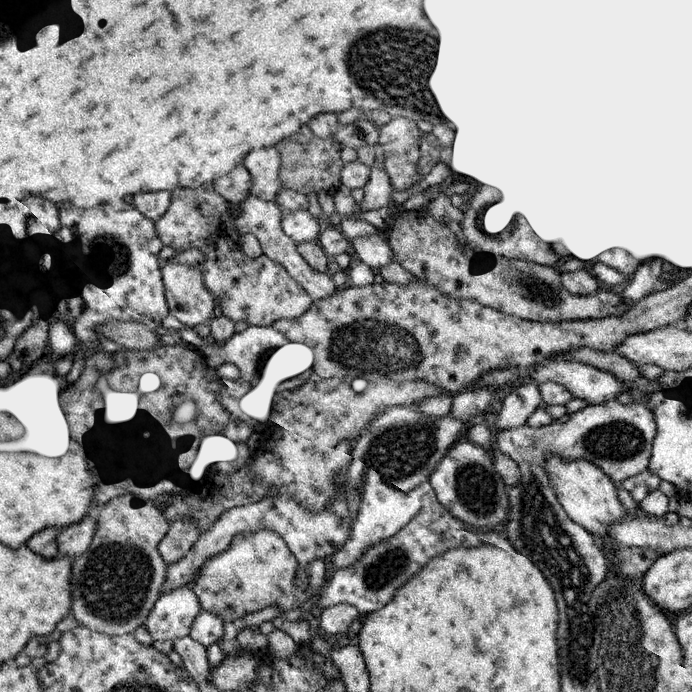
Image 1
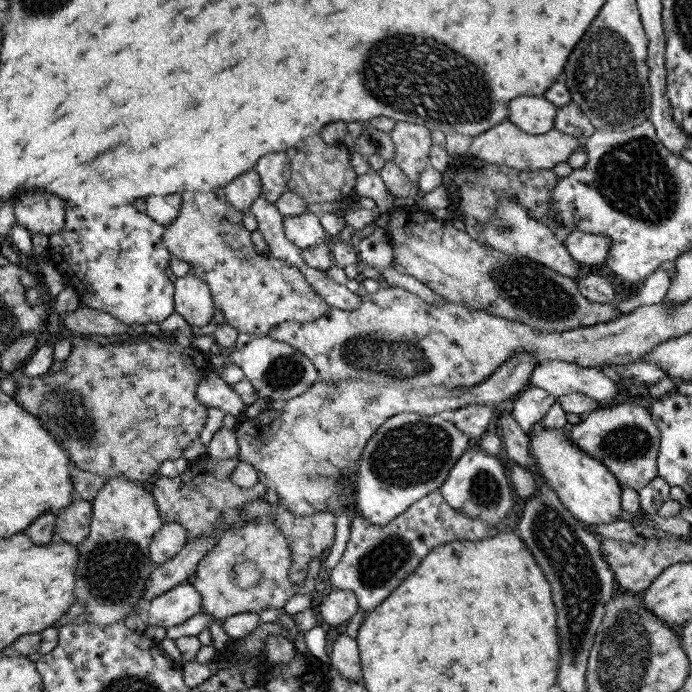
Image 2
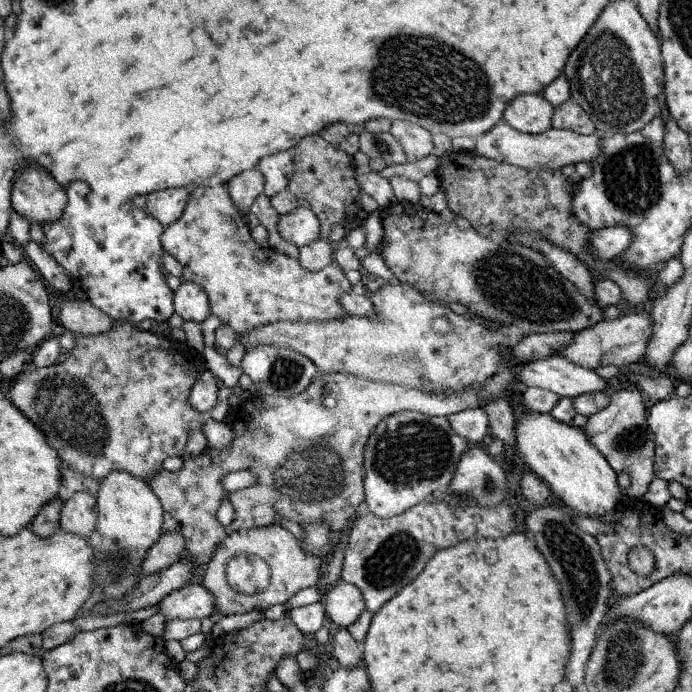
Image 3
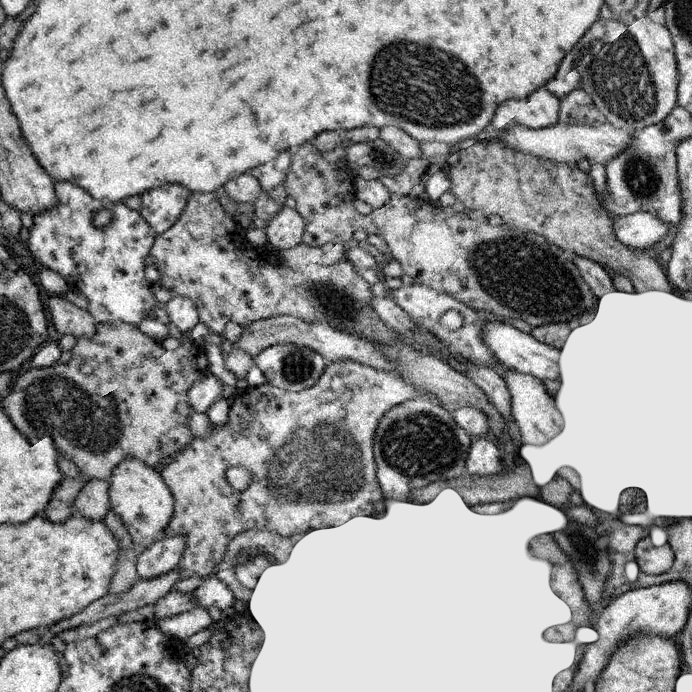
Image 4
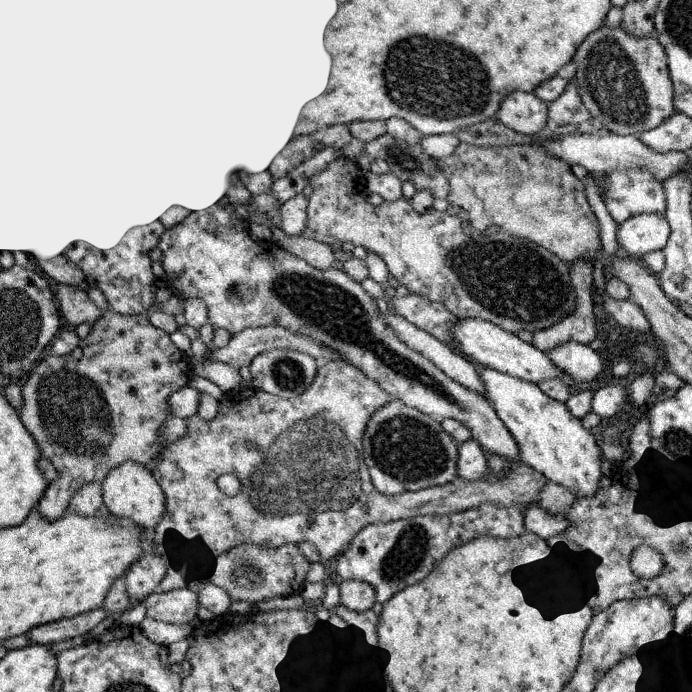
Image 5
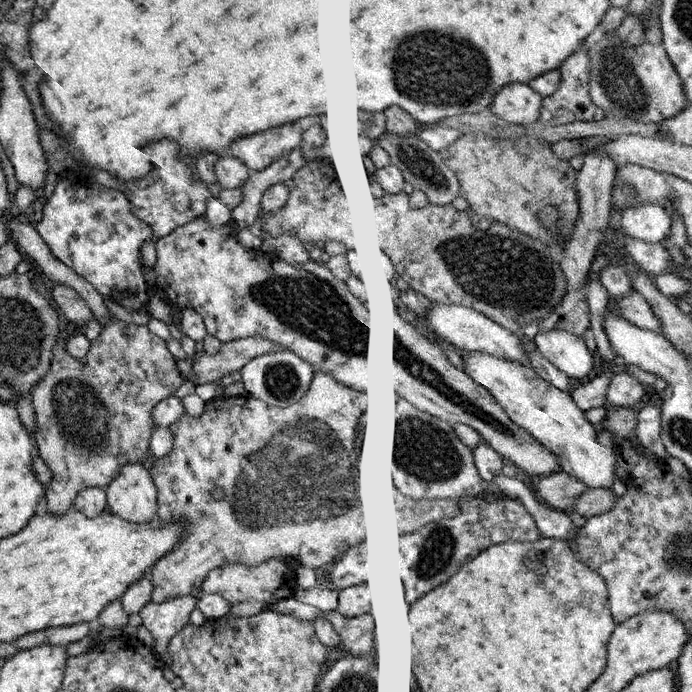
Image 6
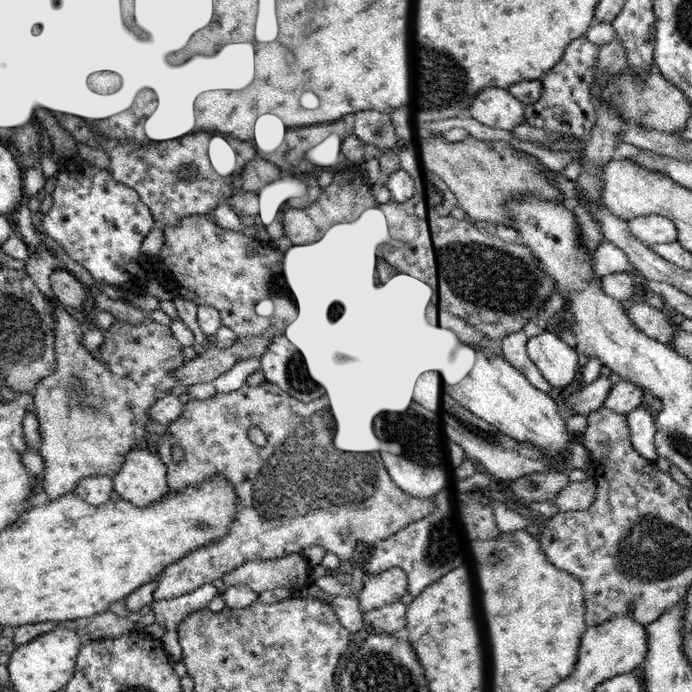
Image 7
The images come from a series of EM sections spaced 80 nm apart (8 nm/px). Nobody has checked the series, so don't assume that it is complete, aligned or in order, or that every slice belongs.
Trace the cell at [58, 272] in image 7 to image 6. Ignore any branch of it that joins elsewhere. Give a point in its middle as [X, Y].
[79, 314]

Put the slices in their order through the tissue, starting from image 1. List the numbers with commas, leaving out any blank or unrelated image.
1, 2, 3, 4, 5, 6, 7

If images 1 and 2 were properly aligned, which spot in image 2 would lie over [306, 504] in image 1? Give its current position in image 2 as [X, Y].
[297, 498]

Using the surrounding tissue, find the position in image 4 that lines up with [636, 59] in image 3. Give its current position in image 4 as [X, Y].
[645, 53]

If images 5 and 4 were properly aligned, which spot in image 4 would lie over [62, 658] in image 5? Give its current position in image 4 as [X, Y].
[71, 652]

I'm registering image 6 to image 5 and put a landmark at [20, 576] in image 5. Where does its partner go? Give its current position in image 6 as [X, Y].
[20, 583]

